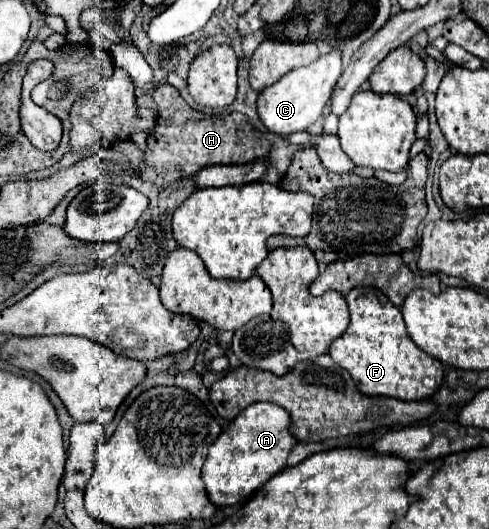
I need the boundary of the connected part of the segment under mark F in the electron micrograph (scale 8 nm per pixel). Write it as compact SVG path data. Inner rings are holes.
M374 287L352 289L346 295L346 303L350 307L350 325L348 325L348 331L340 339L336 339L336 343L332 343L330 357L352 375L356 387L364 395L386 395L386 397L394 397L400 401L420 401L420 399L431 397L437 391L438 384L434 389L429 388L425 378L435 380L436 377L444 378L443 365L438 359L430 357L420 347L416 347L416 343L410 339L410 335L406 331L406 323L402 319L400 309L394 303L390 303L390 299L382 291L376 291Z

